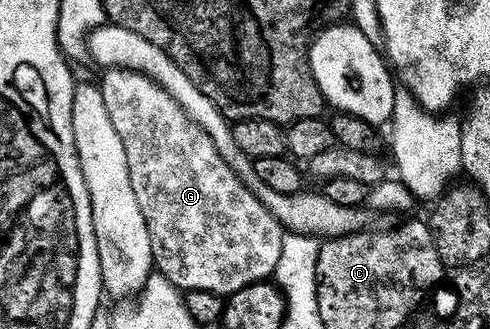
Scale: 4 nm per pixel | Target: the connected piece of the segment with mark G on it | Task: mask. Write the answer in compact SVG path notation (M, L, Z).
M107 68L102 71L103 79L98 79L97 85L101 96L105 96L105 108L109 111L109 120L113 120L113 128L117 128L117 136L121 136L121 144L125 144L125 160L129 160L129 180L133 180L133 193L137 196L137 204L141 204L141 216L145 216L145 224L149 228L151 241L151 256L158 273L164 274L180 291L208 290L212 296L226 296L237 292L237 288L245 288L254 282L270 279L279 267L281 252L285 241L285 228L261 204L261 200L247 187L247 183L239 179L233 168L217 152L213 140L199 127L165 90L158 86L153 79L140 70L126 70L124 68Z

